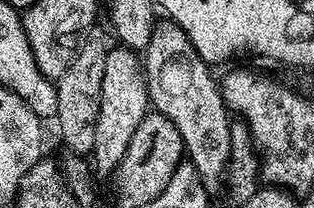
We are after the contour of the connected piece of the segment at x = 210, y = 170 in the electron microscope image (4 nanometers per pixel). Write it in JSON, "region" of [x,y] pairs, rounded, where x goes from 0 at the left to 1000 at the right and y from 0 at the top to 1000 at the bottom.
{"region":[[[541,91],[510,96],[497,115],[487,188],[475,188],[475,226],[462,240],[452,298],[468,356],[468,476],[487,510],[490,538],[525,553],[551,591],[551,611],[564,611],[583,673],[592,769],[621,813],[650,899],[662,918],[682,918],[694,889],[701,904],[742,774],[742,740],[729,707],[729,630],[742,582],[729,558],[723,505],[710,490],[707,423],[691,404],[688,375],[685,389],[672,375],[675,317],[646,293],[640,264],[627,264],[596,159],[576,149],[576,130]]]}

